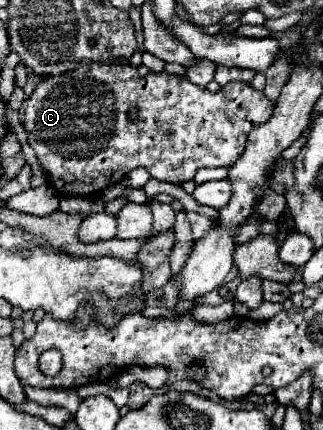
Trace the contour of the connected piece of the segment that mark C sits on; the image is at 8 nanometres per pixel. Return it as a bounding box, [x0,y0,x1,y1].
[23,63,273,197]

